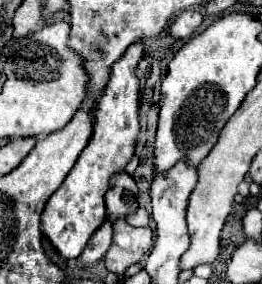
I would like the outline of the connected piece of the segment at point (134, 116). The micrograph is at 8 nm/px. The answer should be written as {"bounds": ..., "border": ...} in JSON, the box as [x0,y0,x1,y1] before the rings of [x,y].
{"bounds":[42,43,144,261],"border":[[[132,43],[126,53],[112,65],[110,81],[104,89],[104,95],[98,101],[94,113],[94,129],[90,143],[78,157],[76,165],[60,185],[60,189],[48,199],[42,213],[42,235],[50,241],[56,253],[70,261],[78,259],[88,245],[92,233],[106,221],[104,193],[108,191],[108,181],[114,173],[124,171],[126,163],[134,155],[134,145],[138,139],[138,107],[140,107],[140,83],[136,77],[136,65],[144,55],[144,43]]]}

